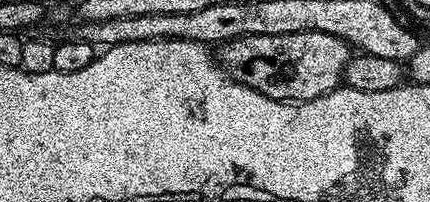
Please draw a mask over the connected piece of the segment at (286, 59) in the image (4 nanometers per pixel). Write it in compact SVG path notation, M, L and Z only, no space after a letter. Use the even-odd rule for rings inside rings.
M322 32L241 36L219 48L219 63L232 80L267 98L286 102L314 100L334 92L342 83L350 59L350 44L343 42L343 38L335 38L335 34Z

